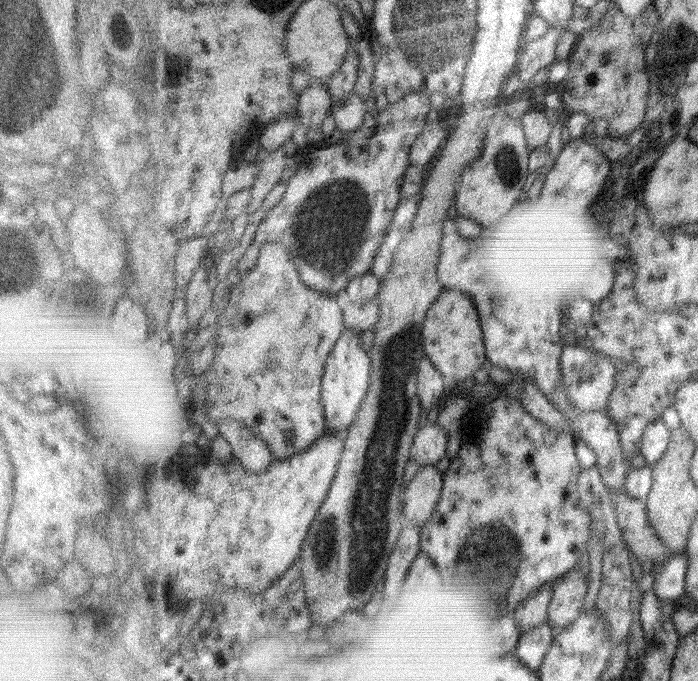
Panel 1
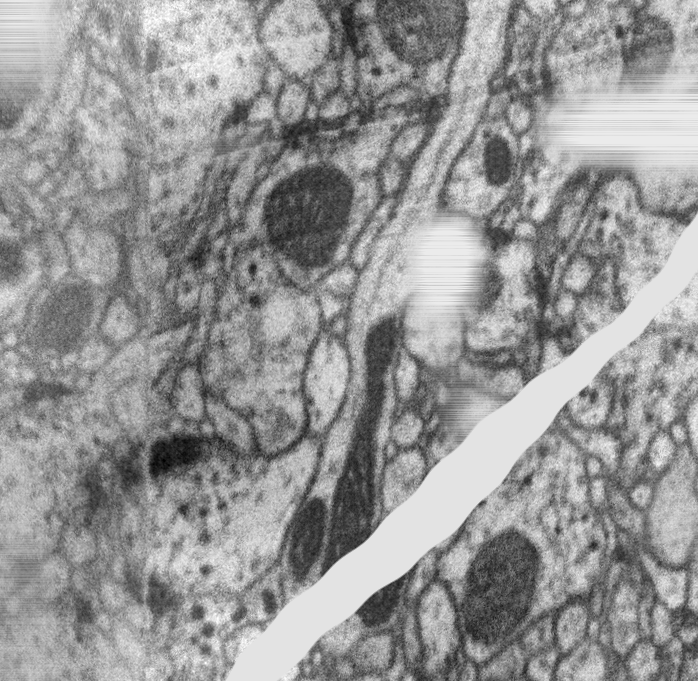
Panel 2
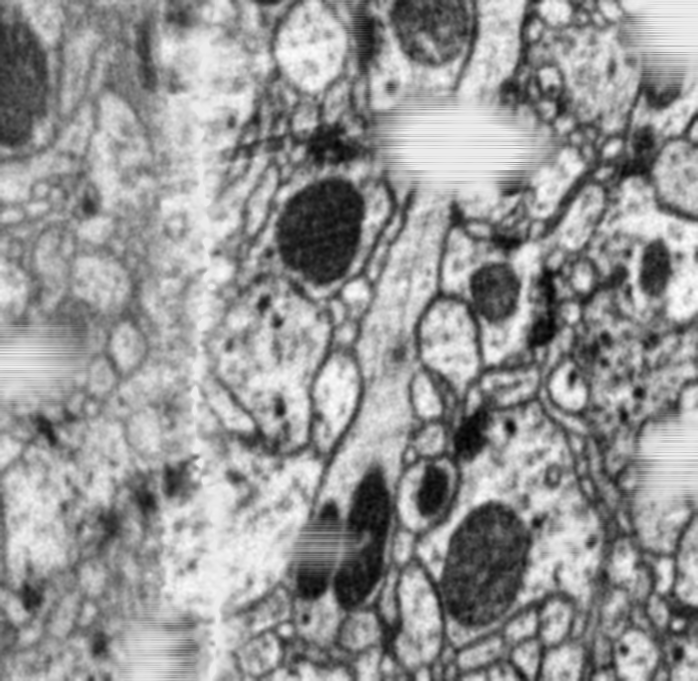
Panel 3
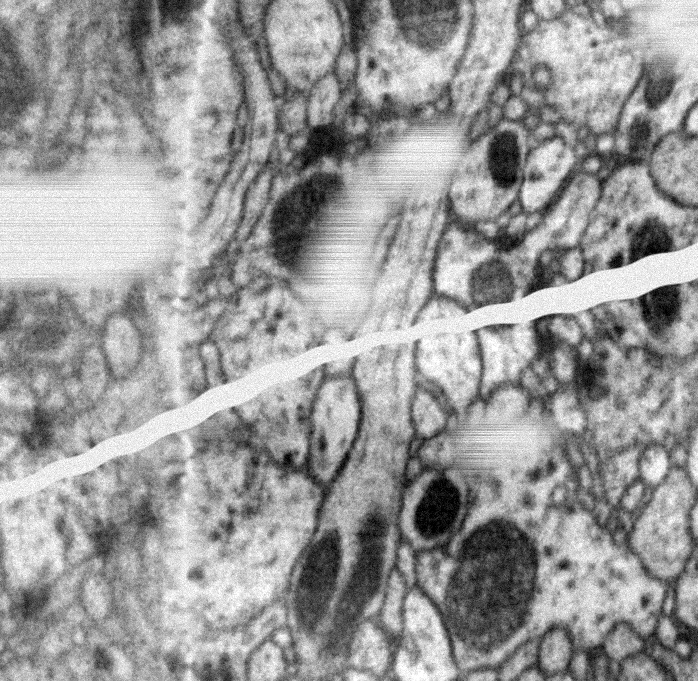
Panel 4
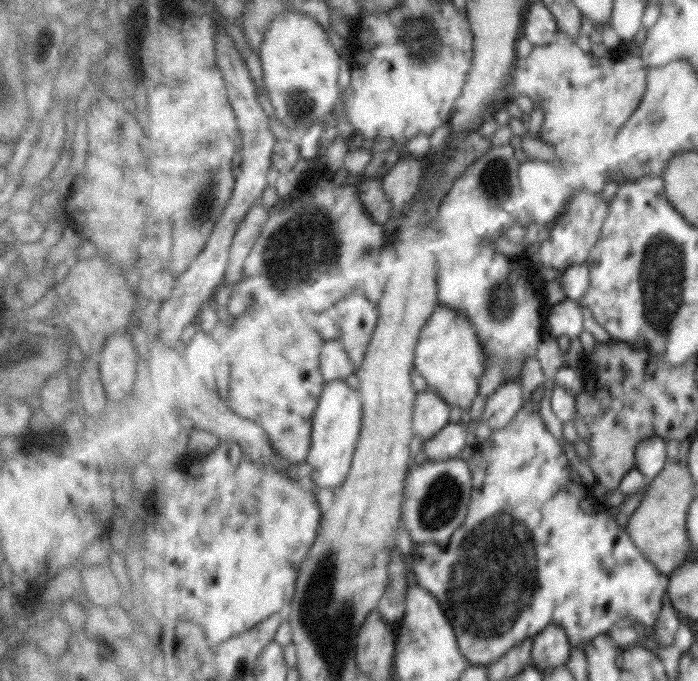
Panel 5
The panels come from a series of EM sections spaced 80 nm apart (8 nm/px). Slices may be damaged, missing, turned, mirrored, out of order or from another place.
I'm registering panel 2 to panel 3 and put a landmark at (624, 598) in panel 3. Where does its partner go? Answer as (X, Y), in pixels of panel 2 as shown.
(633, 616)

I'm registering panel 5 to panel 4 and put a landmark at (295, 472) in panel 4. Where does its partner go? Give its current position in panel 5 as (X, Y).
(299, 467)

